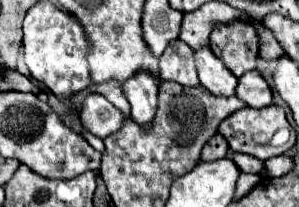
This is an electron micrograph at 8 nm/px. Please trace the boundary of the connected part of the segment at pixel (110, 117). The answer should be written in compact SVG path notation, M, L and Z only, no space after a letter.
M87 94L81 110L81 124L95 136L107 138L123 124L123 114L101 94Z

